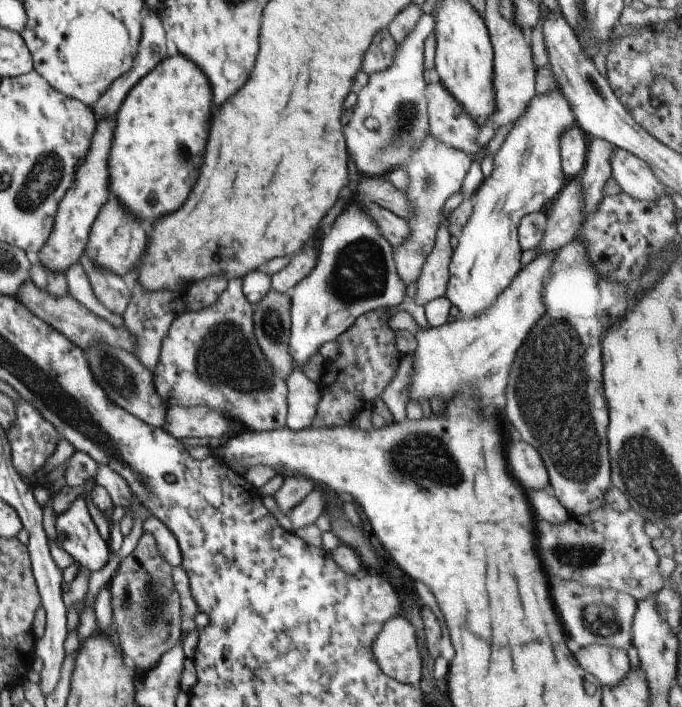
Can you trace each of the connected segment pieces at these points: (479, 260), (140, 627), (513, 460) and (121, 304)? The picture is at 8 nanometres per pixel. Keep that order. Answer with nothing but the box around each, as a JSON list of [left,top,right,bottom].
[[445,88,577,320],[111,534,181,673],[506,442,550,490],[79,252,130,314]]

